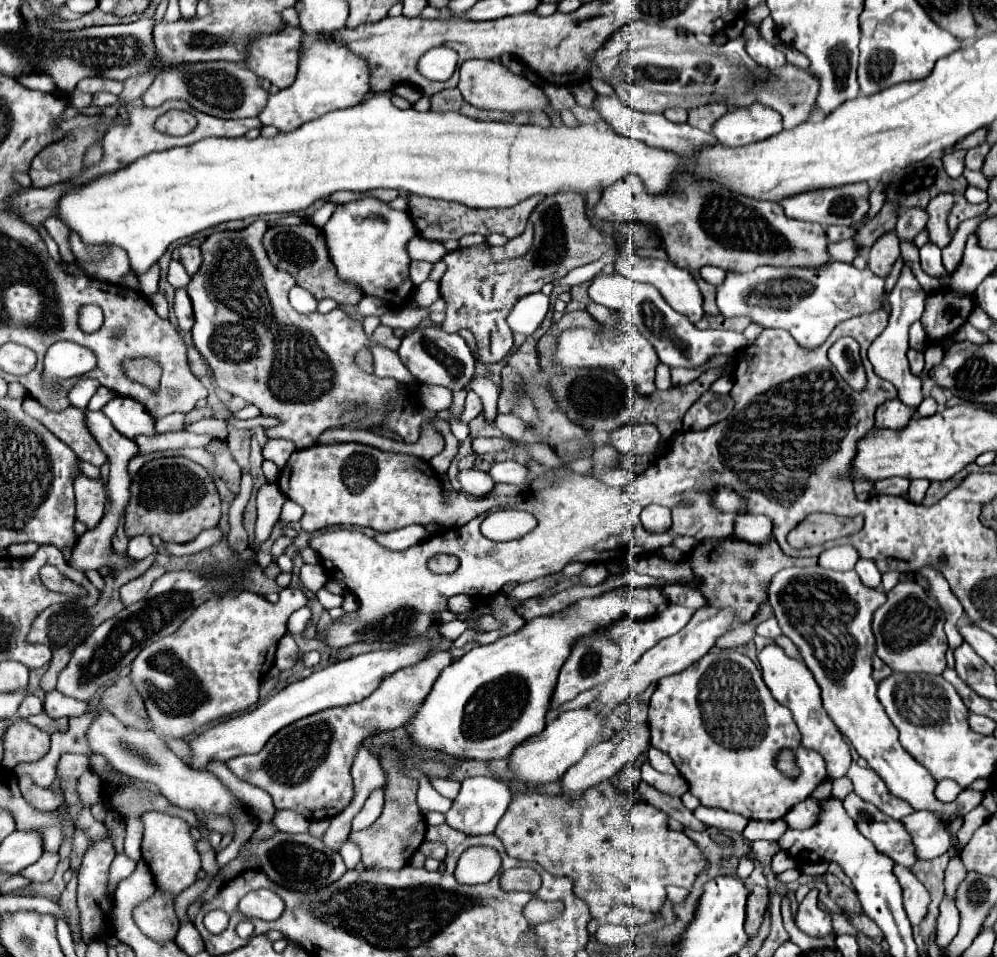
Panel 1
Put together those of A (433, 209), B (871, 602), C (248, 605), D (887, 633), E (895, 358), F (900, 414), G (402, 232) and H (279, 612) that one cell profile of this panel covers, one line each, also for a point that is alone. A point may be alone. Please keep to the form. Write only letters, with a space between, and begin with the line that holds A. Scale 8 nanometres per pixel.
A
B
C H
D
E
F
G

